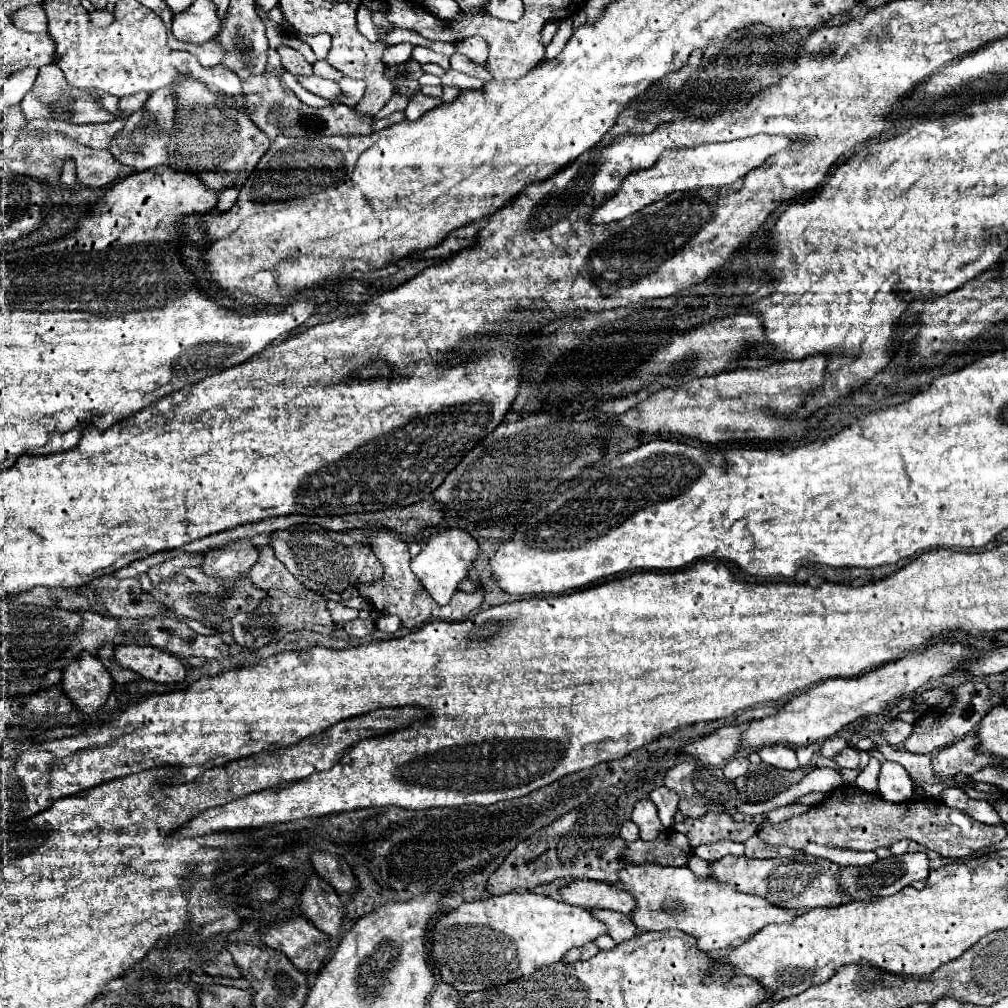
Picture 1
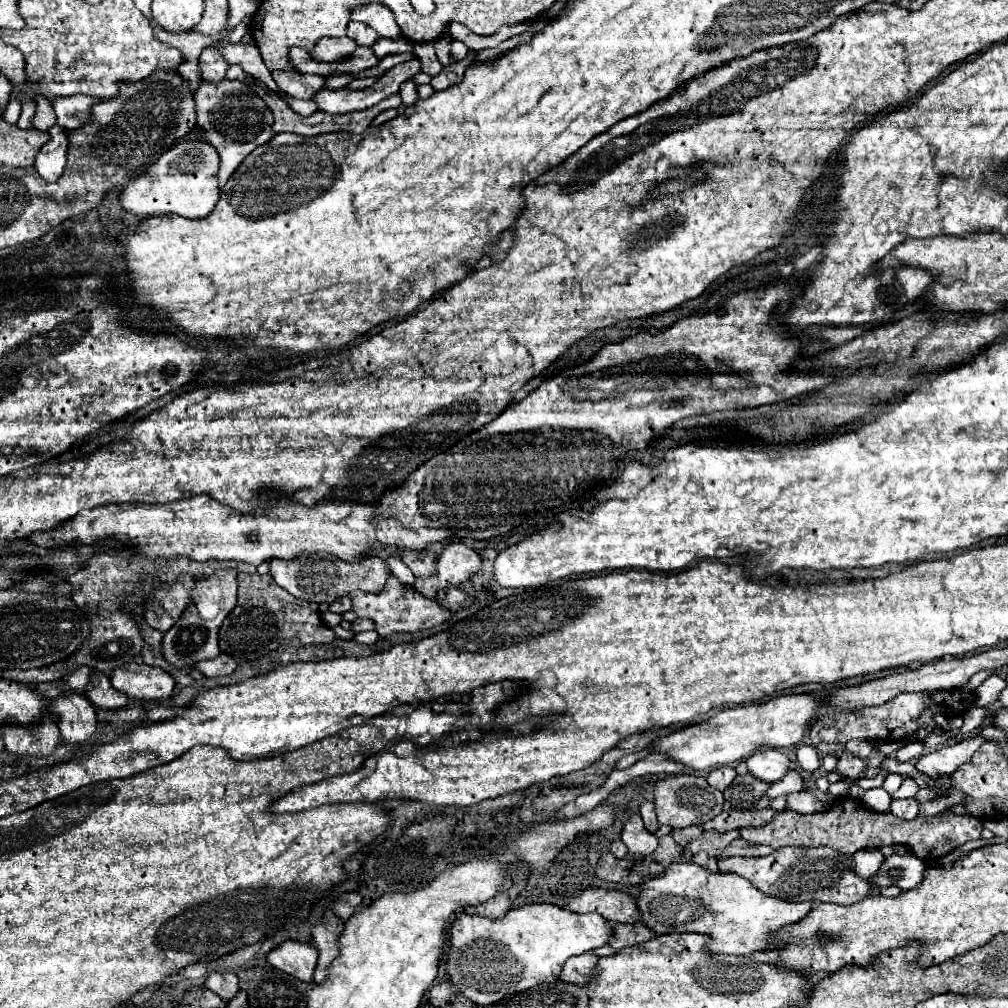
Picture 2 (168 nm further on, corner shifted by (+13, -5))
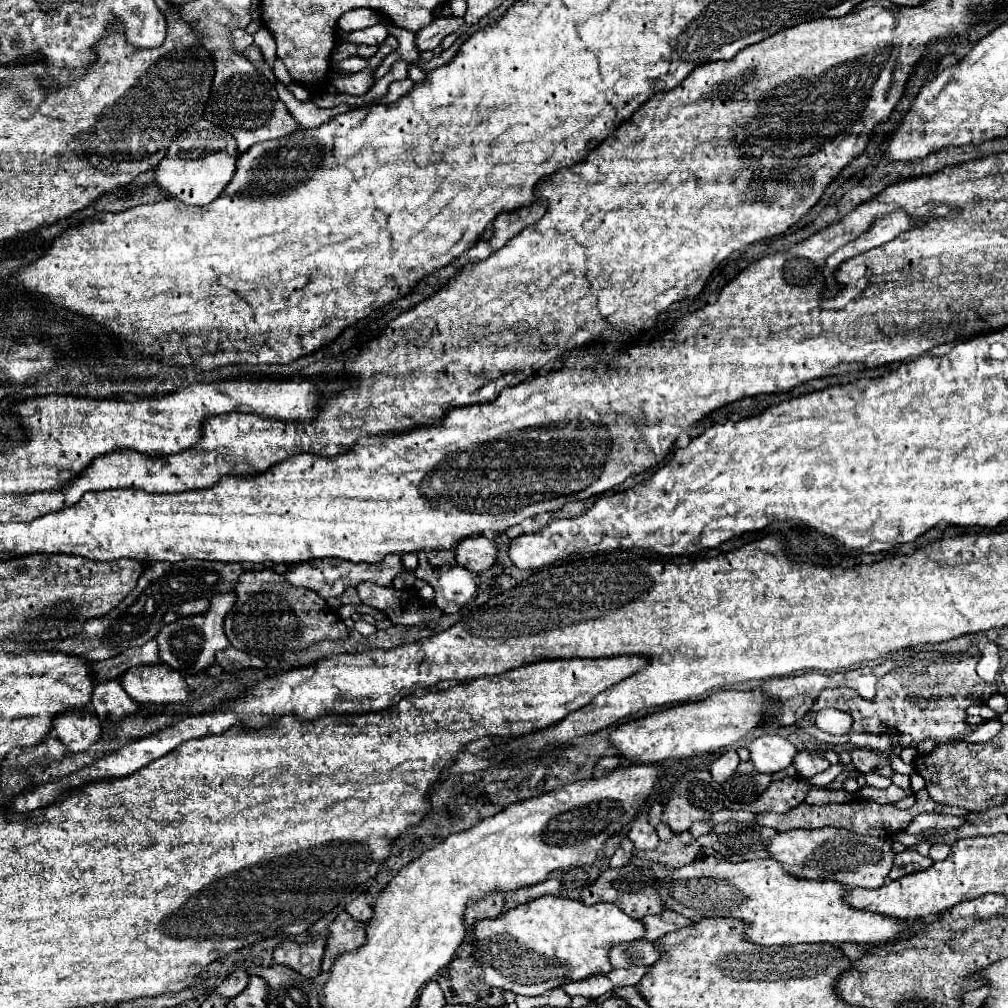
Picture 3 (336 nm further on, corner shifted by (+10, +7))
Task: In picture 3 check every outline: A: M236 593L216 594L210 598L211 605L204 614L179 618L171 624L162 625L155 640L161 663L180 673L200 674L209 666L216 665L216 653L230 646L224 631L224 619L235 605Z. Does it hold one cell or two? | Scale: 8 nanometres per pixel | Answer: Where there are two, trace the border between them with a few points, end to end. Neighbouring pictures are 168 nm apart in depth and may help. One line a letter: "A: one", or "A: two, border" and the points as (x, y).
A: one

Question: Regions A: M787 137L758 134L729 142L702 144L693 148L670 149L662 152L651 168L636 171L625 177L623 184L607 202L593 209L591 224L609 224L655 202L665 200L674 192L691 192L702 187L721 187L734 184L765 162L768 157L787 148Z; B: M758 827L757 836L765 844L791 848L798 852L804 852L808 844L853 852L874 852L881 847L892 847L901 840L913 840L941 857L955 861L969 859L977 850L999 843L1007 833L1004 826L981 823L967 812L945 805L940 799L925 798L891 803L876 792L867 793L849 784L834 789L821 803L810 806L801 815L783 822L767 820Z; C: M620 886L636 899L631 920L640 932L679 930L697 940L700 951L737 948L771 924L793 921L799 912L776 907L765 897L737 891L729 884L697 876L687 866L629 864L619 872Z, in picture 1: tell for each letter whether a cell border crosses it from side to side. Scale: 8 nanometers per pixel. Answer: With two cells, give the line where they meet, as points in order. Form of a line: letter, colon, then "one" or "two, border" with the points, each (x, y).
A: one
B: one
C: one

